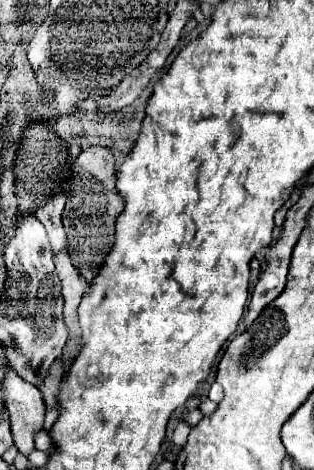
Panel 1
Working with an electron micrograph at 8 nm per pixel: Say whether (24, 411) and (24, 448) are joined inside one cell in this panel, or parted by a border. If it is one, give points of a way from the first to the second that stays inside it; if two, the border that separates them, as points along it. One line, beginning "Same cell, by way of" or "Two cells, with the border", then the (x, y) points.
Same cell, by way of (24, 429)

